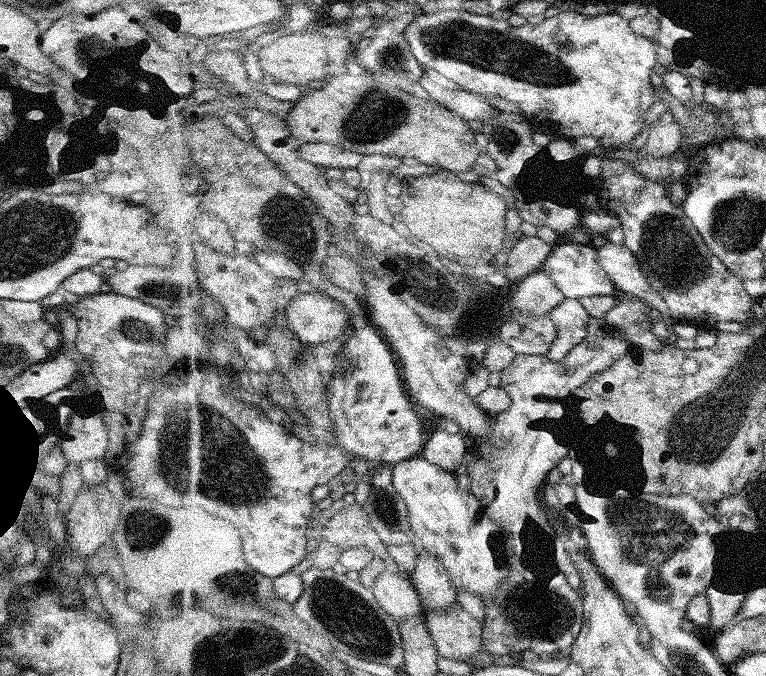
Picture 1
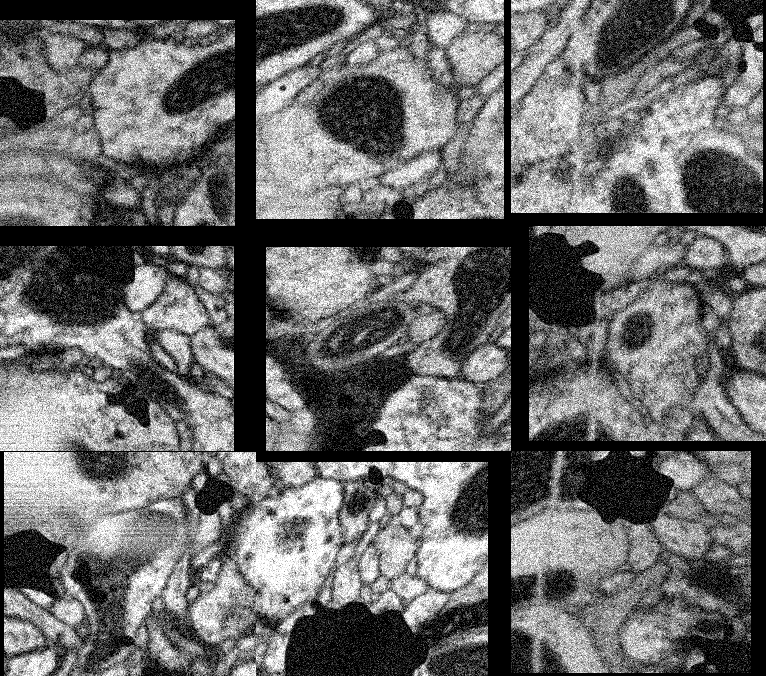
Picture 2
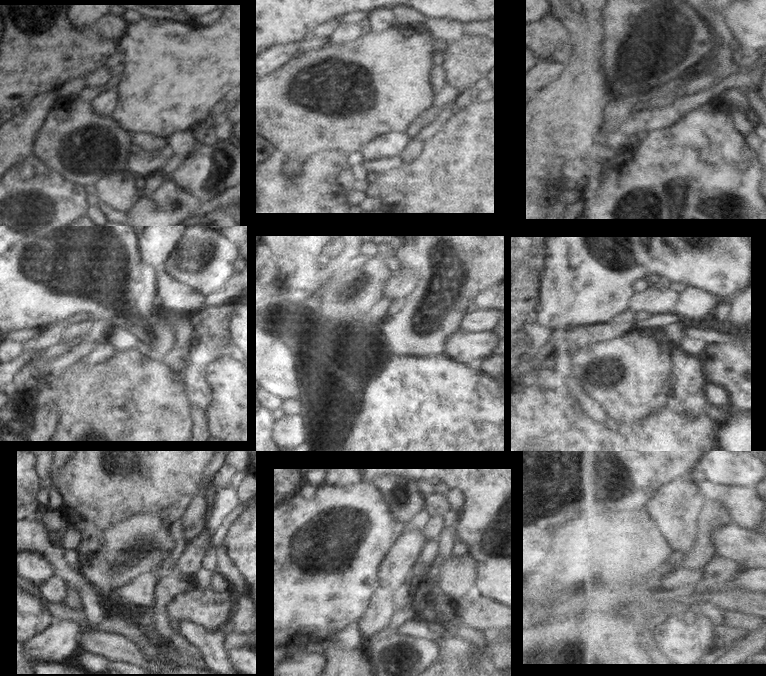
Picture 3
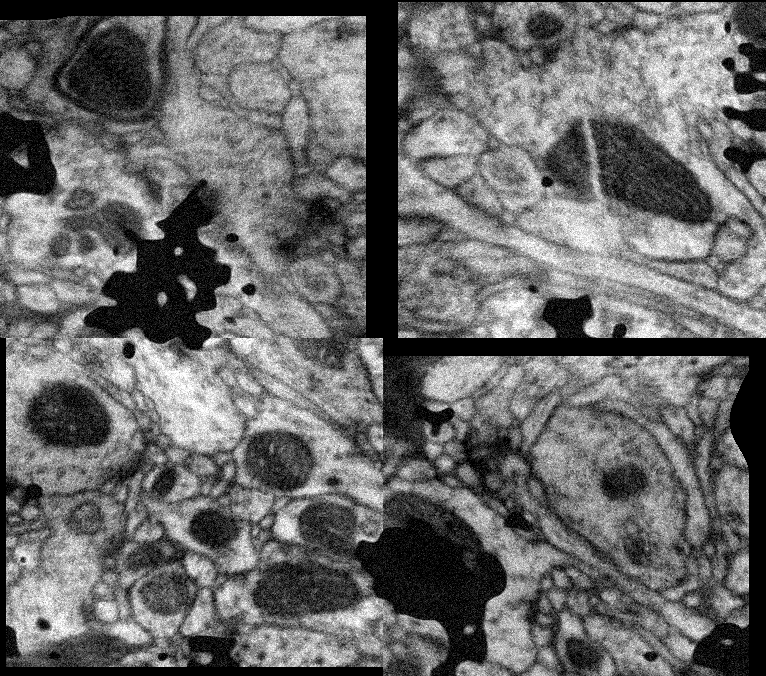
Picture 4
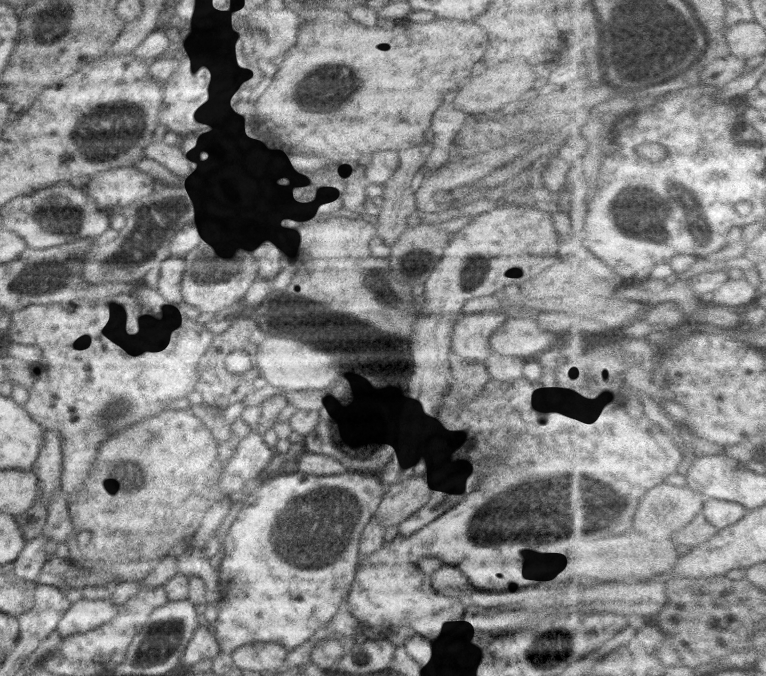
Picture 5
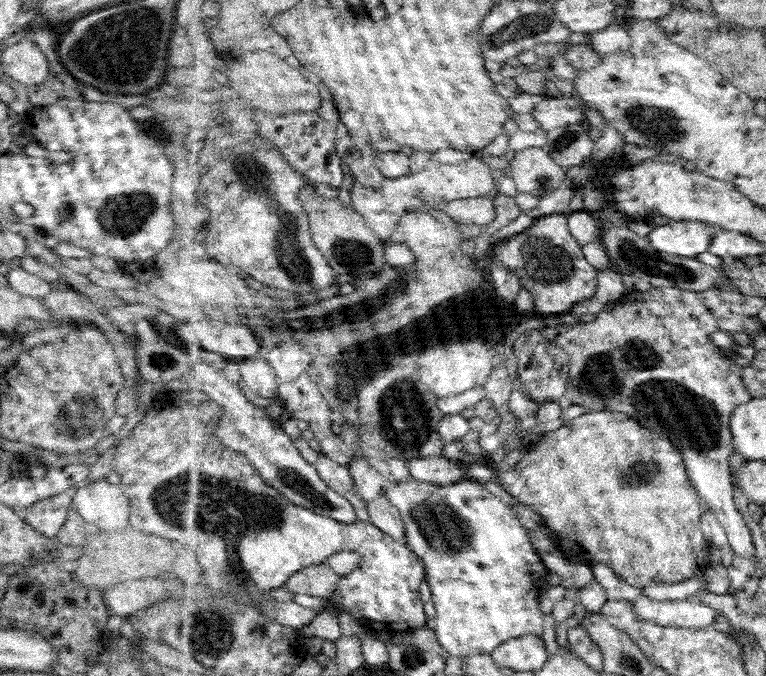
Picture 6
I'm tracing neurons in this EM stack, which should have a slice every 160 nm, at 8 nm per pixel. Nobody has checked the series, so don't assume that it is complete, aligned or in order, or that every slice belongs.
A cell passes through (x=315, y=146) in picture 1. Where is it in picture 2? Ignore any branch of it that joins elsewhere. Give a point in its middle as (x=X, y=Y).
(x=423, y=167)

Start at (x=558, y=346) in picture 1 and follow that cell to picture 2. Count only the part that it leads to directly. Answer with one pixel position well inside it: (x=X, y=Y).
(x=177, y=346)

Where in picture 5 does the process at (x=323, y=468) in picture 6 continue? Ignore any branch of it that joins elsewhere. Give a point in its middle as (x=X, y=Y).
(x=402, y=498)

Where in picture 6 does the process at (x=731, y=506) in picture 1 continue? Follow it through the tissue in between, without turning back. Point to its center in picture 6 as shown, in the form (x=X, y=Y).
(x=762, y=481)

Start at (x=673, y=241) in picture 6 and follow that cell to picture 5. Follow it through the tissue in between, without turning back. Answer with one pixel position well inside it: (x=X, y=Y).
(x=59, y=214)

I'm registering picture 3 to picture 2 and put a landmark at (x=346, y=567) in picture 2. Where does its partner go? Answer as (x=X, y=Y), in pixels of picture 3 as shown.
(x=389, y=575)

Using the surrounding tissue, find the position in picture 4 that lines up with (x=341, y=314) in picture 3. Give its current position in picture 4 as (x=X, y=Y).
(x=30, y=647)

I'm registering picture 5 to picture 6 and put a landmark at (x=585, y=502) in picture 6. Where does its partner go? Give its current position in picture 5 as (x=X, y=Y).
(x=188, y=505)

